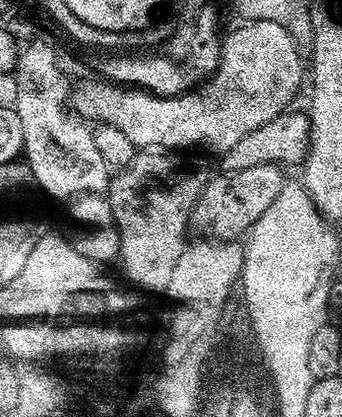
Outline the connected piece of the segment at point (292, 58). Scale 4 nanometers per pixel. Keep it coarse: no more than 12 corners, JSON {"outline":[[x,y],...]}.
{"outline":[[254,20],[215,71],[160,96],[93,78],[85,121],[140,150],[222,154],[285,111],[306,80],[289,29]]}

